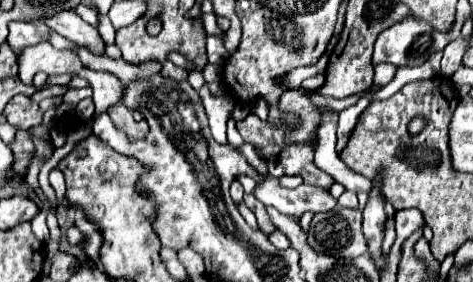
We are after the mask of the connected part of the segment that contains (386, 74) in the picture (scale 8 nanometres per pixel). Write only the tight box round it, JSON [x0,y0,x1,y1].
[372,64,397,88]

